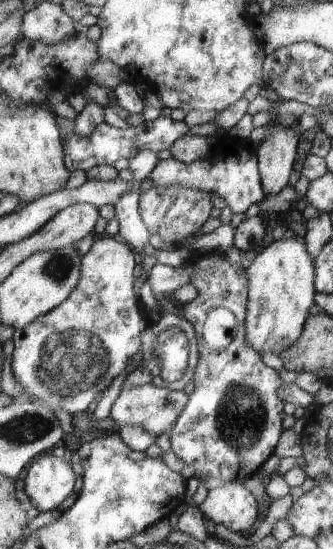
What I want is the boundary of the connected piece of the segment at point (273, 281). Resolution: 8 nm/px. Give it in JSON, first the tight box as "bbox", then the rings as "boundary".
{"bbox":[247,236,316,356],"boundary":[[[304,236],[274,239],[269,246],[260,249],[258,254],[247,269],[248,344],[256,348],[260,355],[273,352],[281,356],[294,342],[299,342],[306,322],[311,317],[310,310],[316,304],[316,262],[308,252]]]}

